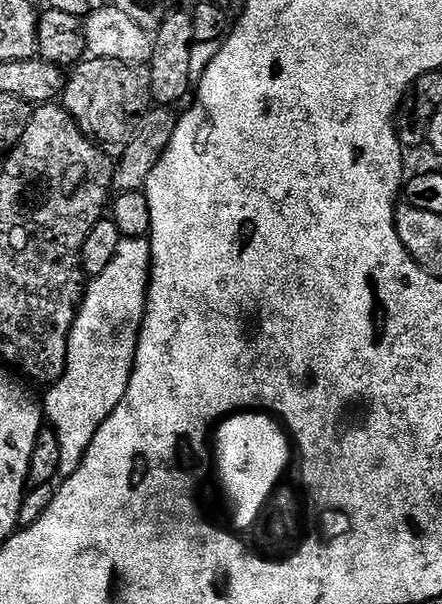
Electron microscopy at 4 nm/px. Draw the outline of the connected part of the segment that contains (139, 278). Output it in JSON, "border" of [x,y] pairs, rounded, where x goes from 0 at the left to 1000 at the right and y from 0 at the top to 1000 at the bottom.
{"border":[[[274,394],[267,419],[231,452],[197,470],[181,515],[154,553],[145,616],[95,654],[106,699],[131,717],[140,743],[136,776],[147,788],[172,781],[213,717],[258,684],[285,651],[308,603],[317,546],[335,503],[335,464],[344,459],[344,406],[333,394]]]}

